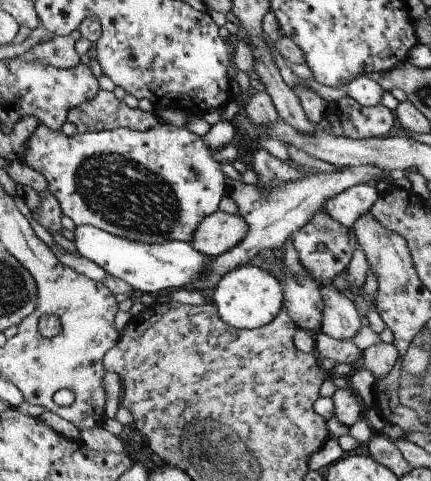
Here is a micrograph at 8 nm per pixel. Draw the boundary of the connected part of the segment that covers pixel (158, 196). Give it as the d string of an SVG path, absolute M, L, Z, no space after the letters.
M163 121L145 131L118 127L76 133L73 136L39 124L28 138L19 164L28 165L46 178L47 189L60 203L63 214L76 225L92 225L138 242L161 243L172 240L190 243L198 223L218 211L220 201L228 194L227 176L222 172L220 162L232 164L236 160L241 131L236 131L235 135L230 145L213 151L206 146L201 136L184 127L169 126Z

